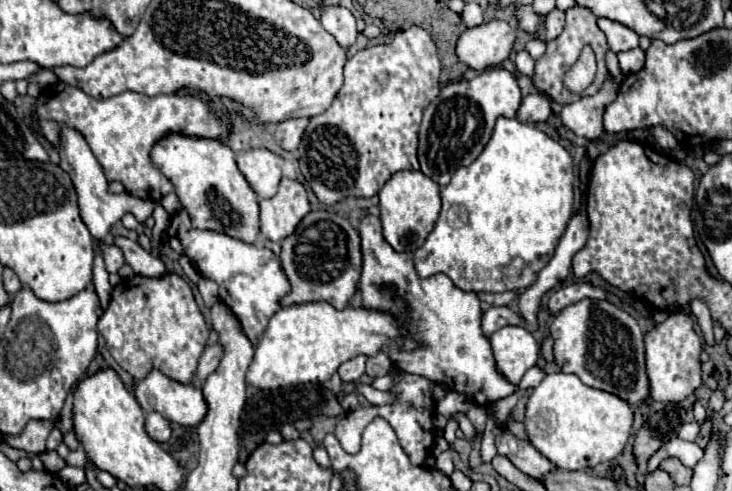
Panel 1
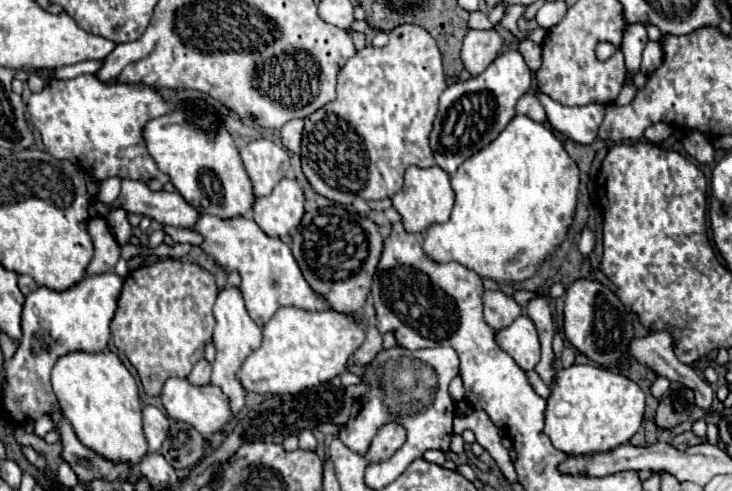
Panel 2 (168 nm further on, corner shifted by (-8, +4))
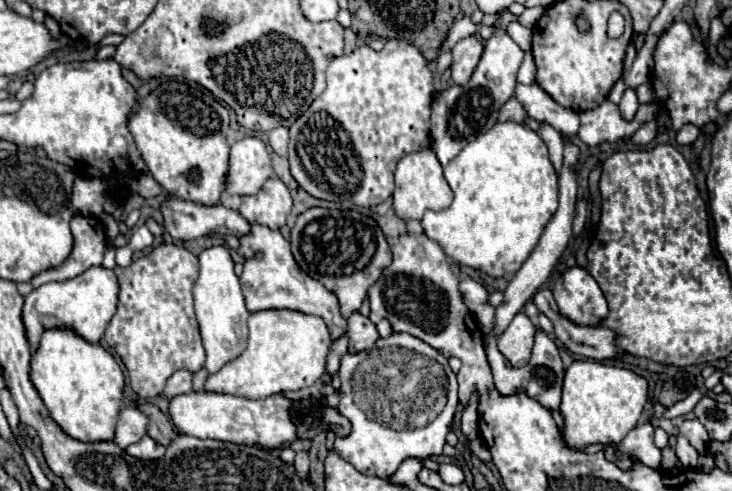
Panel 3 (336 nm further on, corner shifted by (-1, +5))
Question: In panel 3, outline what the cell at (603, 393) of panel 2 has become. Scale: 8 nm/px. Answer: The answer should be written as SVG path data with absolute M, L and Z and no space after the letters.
M576 360L564 376L560 414L564 418L562 438L568 448L584 448L590 444L620 442L636 424L644 410L648 384L630 370L606 366L590 360Z

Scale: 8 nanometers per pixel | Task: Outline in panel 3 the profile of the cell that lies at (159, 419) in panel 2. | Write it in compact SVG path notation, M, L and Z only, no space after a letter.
M136 406L122 408L114 442L120 448L126 448L128 444L140 442L148 434L148 424L150 424L150 418L140 408L136 408Z

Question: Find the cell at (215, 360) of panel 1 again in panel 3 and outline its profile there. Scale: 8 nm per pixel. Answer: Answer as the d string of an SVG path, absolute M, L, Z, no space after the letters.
M178 370L176 374L172 374L168 378L164 394L170 398L170 396L176 396L176 394L186 394L186 392L192 392L192 372Z

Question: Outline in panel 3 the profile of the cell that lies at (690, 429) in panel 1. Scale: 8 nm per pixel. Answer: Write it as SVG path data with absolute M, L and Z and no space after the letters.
M696 418L684 420L684 424L680 426L680 432L690 440L690 444L698 452L704 450L704 448L708 448L708 444L710 444L710 438L708 438L706 428Z

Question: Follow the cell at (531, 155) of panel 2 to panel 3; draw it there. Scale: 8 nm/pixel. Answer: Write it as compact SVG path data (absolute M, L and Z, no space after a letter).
M512 120L496 124L488 134L470 142L446 168L444 178L454 192L454 202L440 212L426 212L424 234L438 242L454 264L476 268L492 278L514 276L522 262L536 248L540 234L558 208L558 174L548 158L544 140L530 128Z

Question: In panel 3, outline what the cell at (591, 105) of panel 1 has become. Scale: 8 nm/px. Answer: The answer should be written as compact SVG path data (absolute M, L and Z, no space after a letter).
M518 84L514 96L520 98L528 116L534 118L536 122L546 122L554 130L558 130L562 136L568 136L568 138L578 134L578 130L580 130L578 112L556 104L540 86L536 86L536 84L530 84L530 86Z

